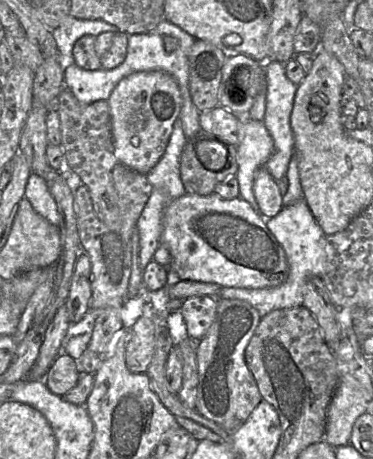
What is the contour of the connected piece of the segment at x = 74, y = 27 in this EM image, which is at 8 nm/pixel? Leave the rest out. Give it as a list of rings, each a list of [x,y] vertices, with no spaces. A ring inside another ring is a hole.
[[[66,18],[52,30],[53,38],[58,48],[58,55],[63,64],[72,63],[72,50],[75,42],[83,35],[97,36],[103,32],[117,32],[118,29],[103,20],[85,20]]]

